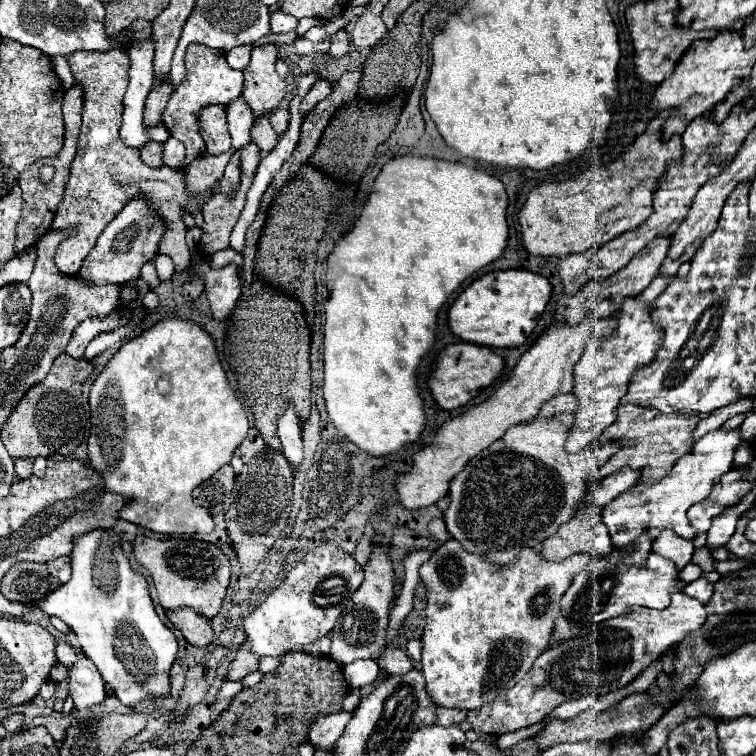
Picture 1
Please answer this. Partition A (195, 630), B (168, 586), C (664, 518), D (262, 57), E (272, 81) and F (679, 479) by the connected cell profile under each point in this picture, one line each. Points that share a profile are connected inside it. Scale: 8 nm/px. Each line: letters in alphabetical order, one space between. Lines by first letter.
A
B
C F
D E

